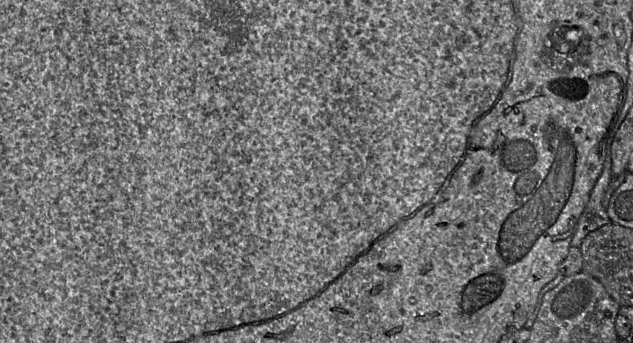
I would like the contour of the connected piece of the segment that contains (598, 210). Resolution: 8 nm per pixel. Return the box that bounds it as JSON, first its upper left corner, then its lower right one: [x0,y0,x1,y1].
[570,138,612,247]

